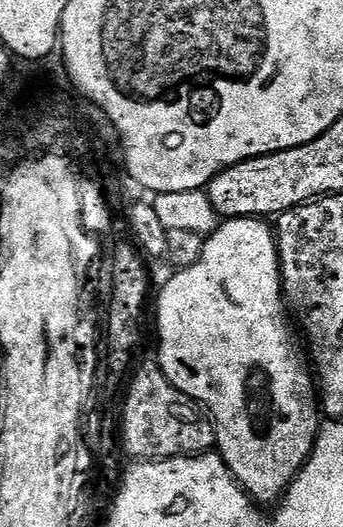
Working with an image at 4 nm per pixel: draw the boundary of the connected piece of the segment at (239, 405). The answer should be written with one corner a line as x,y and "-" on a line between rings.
263,218
258,219
224,219
214,234
204,240
202,257
194,265
177,270
176,276
165,285
156,299
156,331
160,334
160,356
158,362
164,375
182,393
186,393
195,403
206,408
207,414
216,424
216,446
221,459
232,471
237,483
252,496
257,504
275,504
284,498
284,492
296,479
296,475
308,462
312,448
316,446
321,434
320,419
322,411
318,406
318,387
310,370
309,360
300,352
296,339
292,336
292,327
288,324
289,312
286,310
284,288
280,277
280,249
276,246
276,232
267,227

